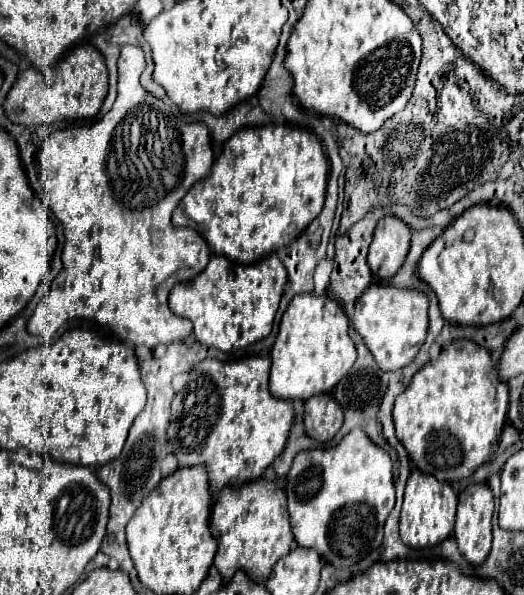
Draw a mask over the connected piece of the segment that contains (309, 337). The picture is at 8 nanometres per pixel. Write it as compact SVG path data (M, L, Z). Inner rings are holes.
M305 293L287 307L275 345L271 349L271 377L269 391L279 399L301 399L317 393L329 393L355 363L355 343L349 337L349 319L329 295Z

